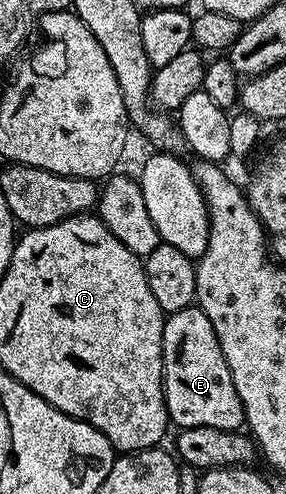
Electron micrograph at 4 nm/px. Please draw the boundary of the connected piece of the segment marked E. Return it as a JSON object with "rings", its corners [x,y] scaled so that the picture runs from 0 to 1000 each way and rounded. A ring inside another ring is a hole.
{"rings":[[[678,617],[601,632],[570,658],[570,731],[577,733],[577,818],[594,850],[622,866],[734,864],[783,872],[843,872],[857,864],[857,830],[836,796],[822,796],[822,771],[808,771],[808,747],[766,706],[752,666],[738,650]]]}

